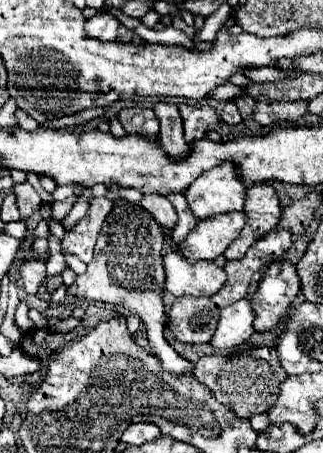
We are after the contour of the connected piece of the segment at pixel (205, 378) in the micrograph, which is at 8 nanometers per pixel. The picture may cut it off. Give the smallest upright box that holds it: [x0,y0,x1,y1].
[194,355,220,394]

